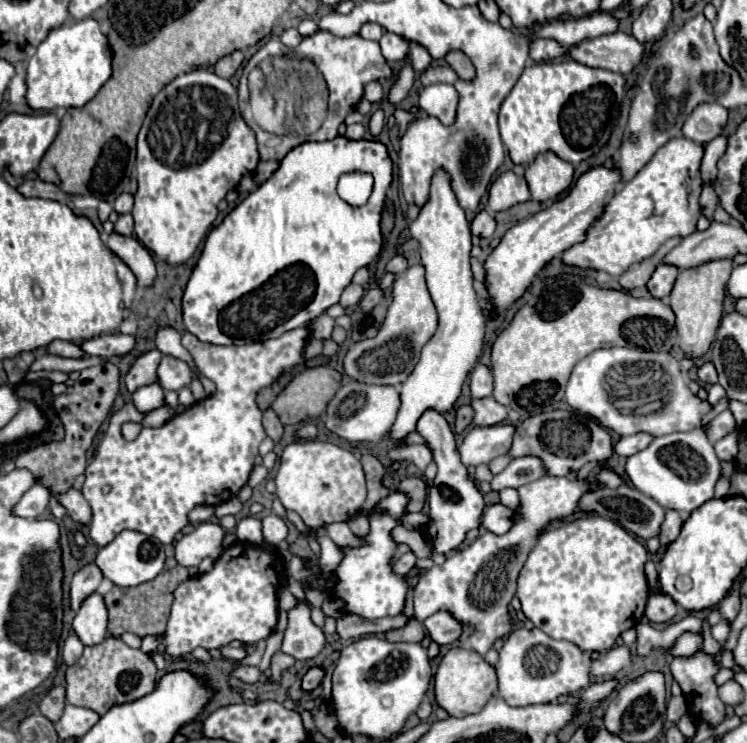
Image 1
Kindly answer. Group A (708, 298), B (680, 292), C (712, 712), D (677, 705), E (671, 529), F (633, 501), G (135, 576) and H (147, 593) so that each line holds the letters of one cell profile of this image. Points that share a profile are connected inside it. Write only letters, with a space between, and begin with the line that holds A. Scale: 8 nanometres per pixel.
A B
C
D
E
F
G
H

